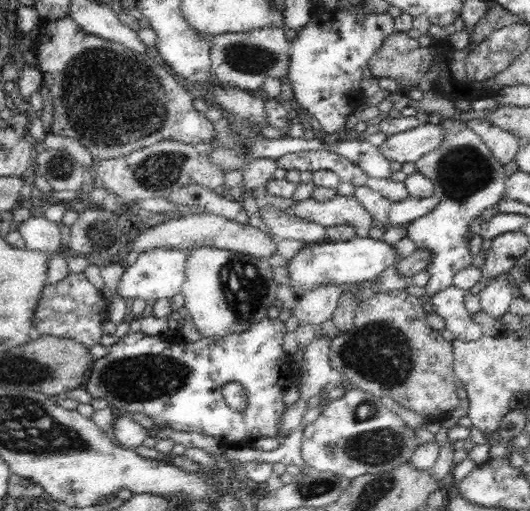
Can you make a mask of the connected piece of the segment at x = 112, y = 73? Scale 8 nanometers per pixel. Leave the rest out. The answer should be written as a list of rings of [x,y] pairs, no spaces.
[[[71,16],[63,19],[42,20],[41,37],[35,54],[39,60],[39,70],[53,96],[52,133],[69,139],[75,139],[91,151],[92,159],[115,159],[131,151],[153,145],[162,139],[181,141],[186,144],[199,145],[215,142],[217,148],[224,145],[214,139],[215,128],[206,115],[197,112],[193,99],[197,96],[179,81],[167,69],[159,52],[149,47],[149,54],[140,54],[104,39],[87,33],[81,28],[82,23]]]

